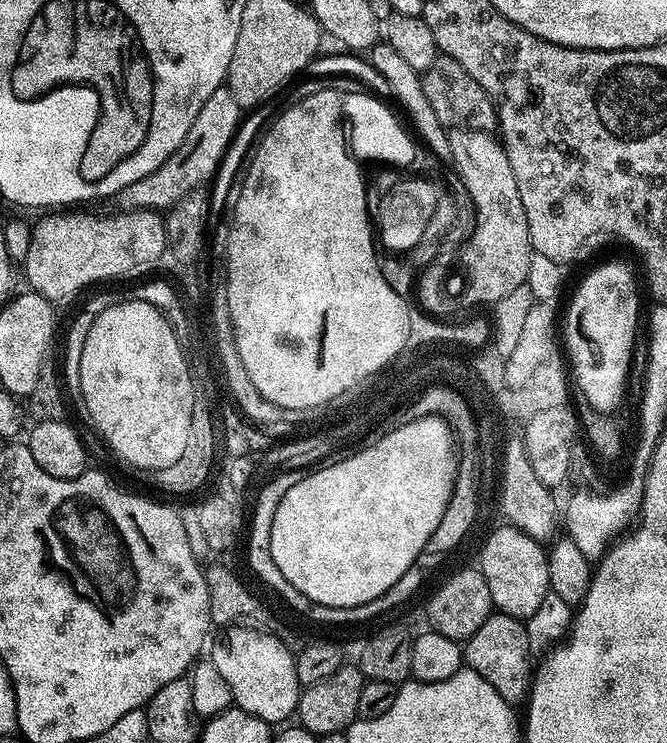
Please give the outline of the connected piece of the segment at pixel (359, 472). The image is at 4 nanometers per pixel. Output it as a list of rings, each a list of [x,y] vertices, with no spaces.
[[[437,420],[410,422],[408,428],[398,428],[390,434],[386,434],[381,441],[376,442],[366,449],[355,451],[344,459],[333,459],[331,462],[320,466],[316,473],[304,475],[296,486],[290,486],[280,502],[274,514],[273,526],[270,530],[270,550],[273,552],[274,562],[290,585],[301,591],[306,598],[315,604],[326,607],[352,608],[362,606],[379,595],[386,593],[407,571],[417,563],[419,556],[425,555],[424,547],[430,536],[438,528],[442,521],[442,514],[446,514],[446,506],[452,497],[452,488],[456,484],[457,470],[450,465],[450,454],[454,447],[452,432],[449,425]]]

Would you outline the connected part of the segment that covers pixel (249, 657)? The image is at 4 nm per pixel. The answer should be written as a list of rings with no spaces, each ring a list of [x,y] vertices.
[[[232,626],[225,632],[228,633],[213,646],[210,659],[230,685],[235,707],[262,718],[269,726],[276,726],[279,720],[286,719],[288,715],[291,717],[302,691],[293,649],[288,649],[283,639],[257,629]]]

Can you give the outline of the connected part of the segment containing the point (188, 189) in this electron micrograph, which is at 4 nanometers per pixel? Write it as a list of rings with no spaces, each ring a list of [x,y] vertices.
[[[227,86],[214,90],[214,94],[202,102],[202,110],[198,110],[198,118],[194,118],[194,126],[190,126],[190,134],[186,134],[182,146],[178,146],[178,150],[170,154],[158,170],[117,192],[114,197],[115,211],[167,210],[192,192],[203,189],[220,169],[222,158],[235,140],[236,129],[241,123],[242,109],[234,94]]]

